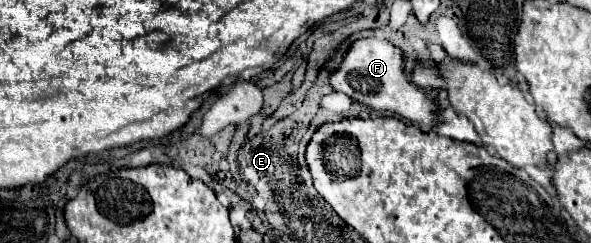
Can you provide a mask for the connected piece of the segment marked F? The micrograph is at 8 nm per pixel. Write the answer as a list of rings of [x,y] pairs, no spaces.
[[[358,39],[350,45],[342,63],[336,71],[330,73],[330,85],[334,91],[342,91],[354,101],[368,105],[374,111],[394,111],[404,119],[410,119],[422,127],[422,131],[430,131],[436,123],[436,95],[426,97],[422,89],[412,85],[402,67],[402,51],[384,39]]]

